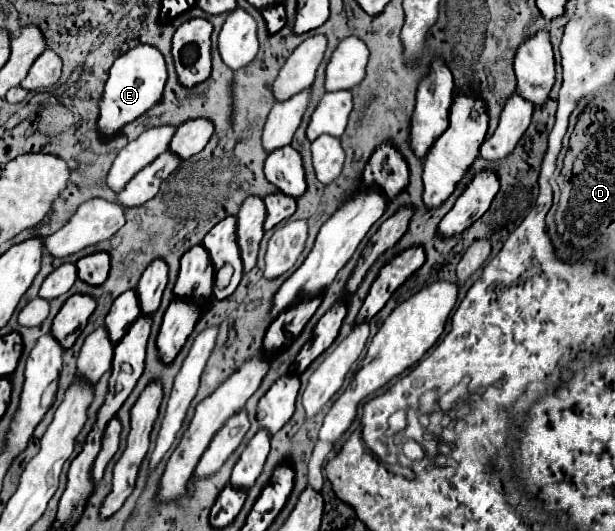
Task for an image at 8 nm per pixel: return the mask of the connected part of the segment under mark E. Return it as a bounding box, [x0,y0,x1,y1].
[96,45,166,137]

